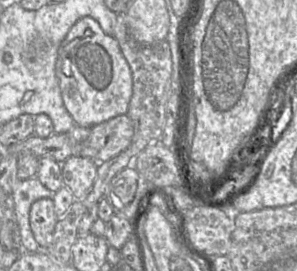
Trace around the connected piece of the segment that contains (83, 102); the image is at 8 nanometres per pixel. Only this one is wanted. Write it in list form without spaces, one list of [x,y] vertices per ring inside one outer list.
[[[91,16],[79,19],[67,33],[59,47],[55,71],[63,103],[77,126],[92,127],[127,113],[133,93],[131,68],[121,52],[118,41],[113,35],[106,34]]]

